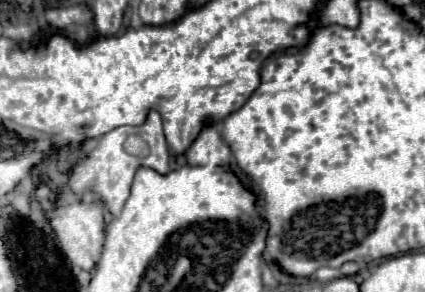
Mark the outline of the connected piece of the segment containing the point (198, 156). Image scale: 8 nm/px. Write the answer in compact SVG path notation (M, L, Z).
M215 126L203 128L199 138L187 150L189 166L227 166L231 158L229 146L223 142Z

